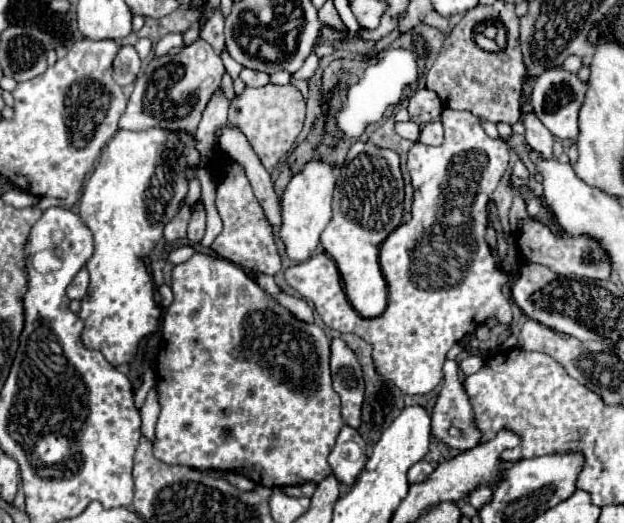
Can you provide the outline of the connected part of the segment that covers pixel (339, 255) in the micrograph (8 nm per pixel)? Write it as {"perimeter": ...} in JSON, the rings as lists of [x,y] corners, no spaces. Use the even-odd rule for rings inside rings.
{"perimeter":[[[355,141],[347,153],[345,163],[339,167],[341,175],[333,193],[333,217],[325,231],[321,233],[321,245],[327,255],[331,255],[345,281],[345,293],[353,309],[361,317],[379,317],[387,305],[387,281],[379,267],[379,247],[387,235],[399,227],[403,211],[403,175],[399,169],[399,155],[391,149],[381,149],[371,141]]]}

